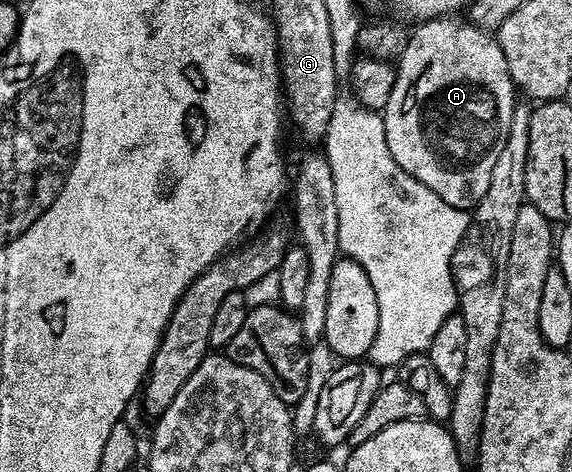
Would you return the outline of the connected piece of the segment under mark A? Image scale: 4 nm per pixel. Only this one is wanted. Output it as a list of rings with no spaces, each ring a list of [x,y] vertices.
[[[463,16],[429,18],[416,26],[419,27],[410,31],[403,53],[397,59],[393,92],[389,92],[389,104],[381,111],[385,144],[389,144],[393,160],[397,160],[405,173],[437,192],[447,206],[470,211],[485,196],[497,156],[505,148],[517,87],[511,80],[509,64],[505,64],[505,52],[501,52],[501,44],[492,31],[474,26]]]

